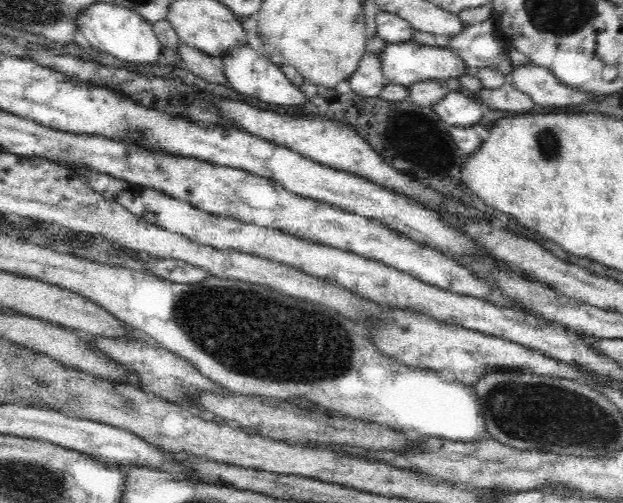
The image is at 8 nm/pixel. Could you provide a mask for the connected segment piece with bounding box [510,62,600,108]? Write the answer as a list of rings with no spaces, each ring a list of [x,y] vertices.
[[[532,62],[526,66],[514,66],[510,82],[520,92],[528,94],[536,106],[542,108],[554,108],[554,106],[564,108],[564,106],[576,106],[576,104],[600,100],[594,94],[568,88],[548,68],[536,66]]]

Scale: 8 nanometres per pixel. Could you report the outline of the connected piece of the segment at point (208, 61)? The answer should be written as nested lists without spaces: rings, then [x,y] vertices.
[[[184,42],[178,44],[178,56],[180,60],[188,66],[190,72],[194,72],[196,76],[204,78],[206,82],[214,82],[214,84],[224,84],[224,86],[230,86],[226,76],[224,76],[224,68],[214,60],[210,58],[208,54],[200,52],[198,48],[192,48]]]

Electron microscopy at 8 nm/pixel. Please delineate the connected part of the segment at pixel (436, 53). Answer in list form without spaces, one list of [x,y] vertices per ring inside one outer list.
[[[414,40],[412,42],[398,42],[398,44],[386,44],[382,54],[382,70],[388,80],[388,84],[398,84],[404,88],[410,88],[416,82],[424,80],[442,80],[448,82],[450,78],[460,78],[462,74],[476,74],[470,70],[464,60],[454,56],[450,48],[440,48],[440,46],[420,46]]]

